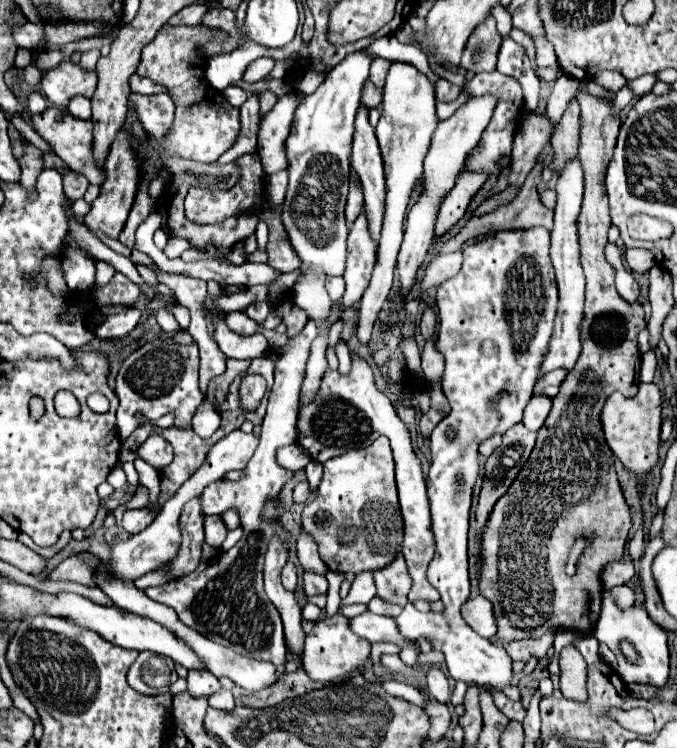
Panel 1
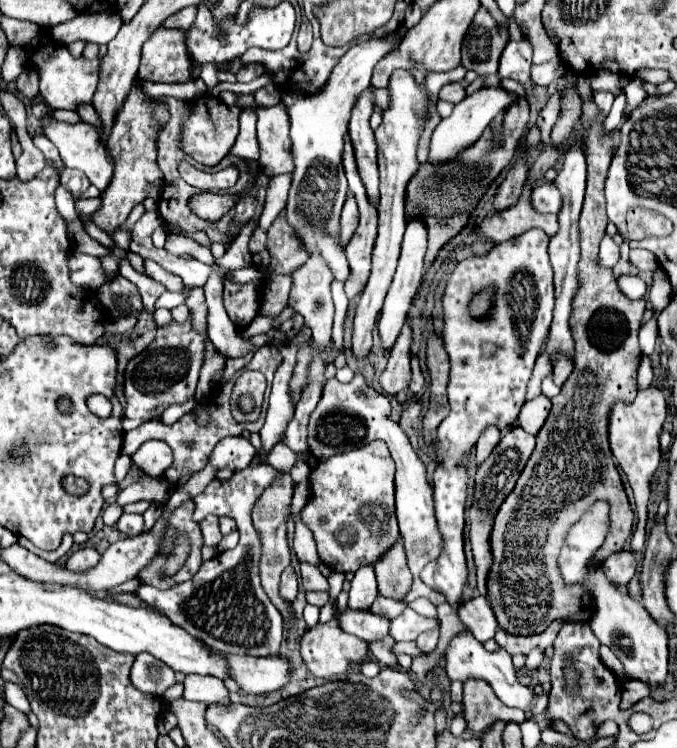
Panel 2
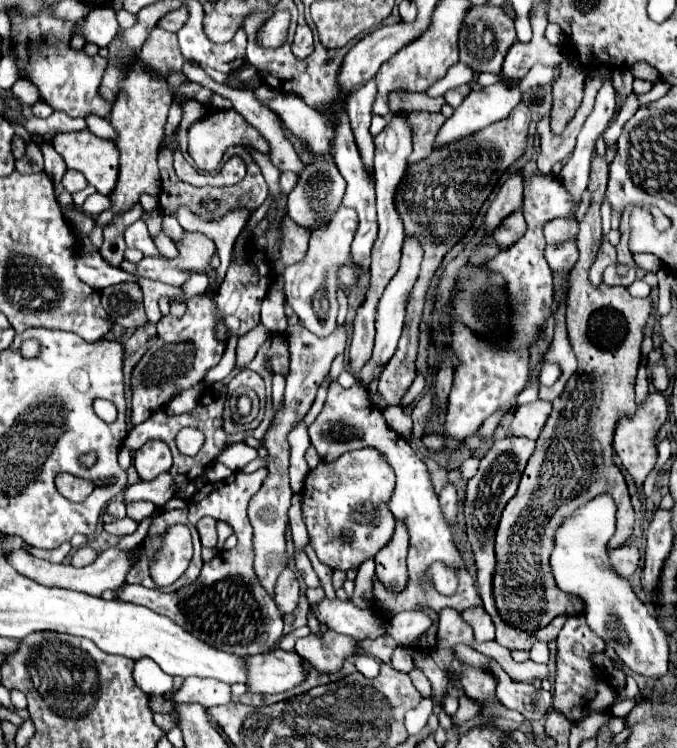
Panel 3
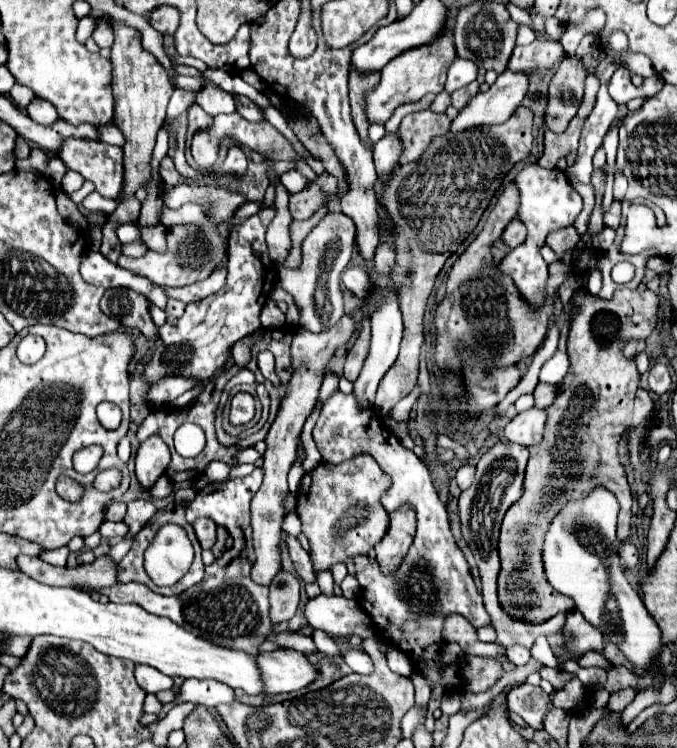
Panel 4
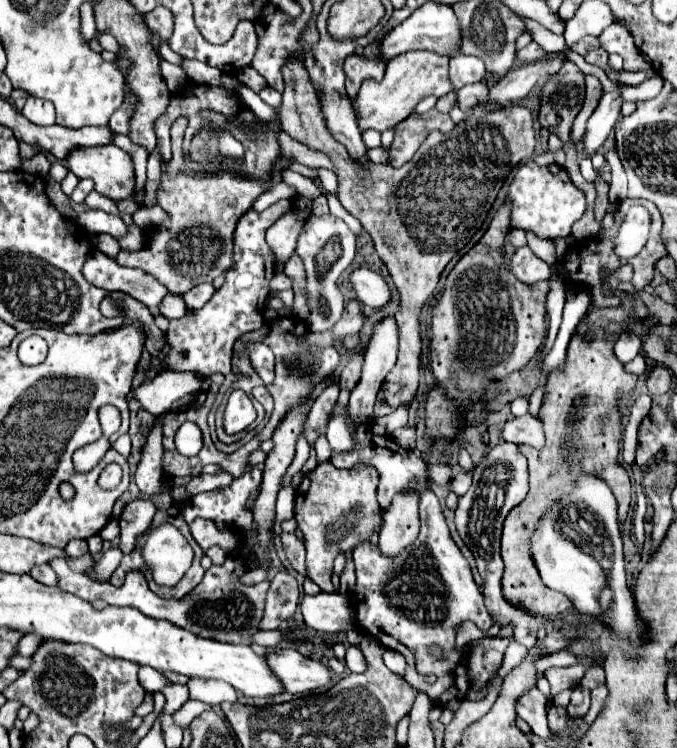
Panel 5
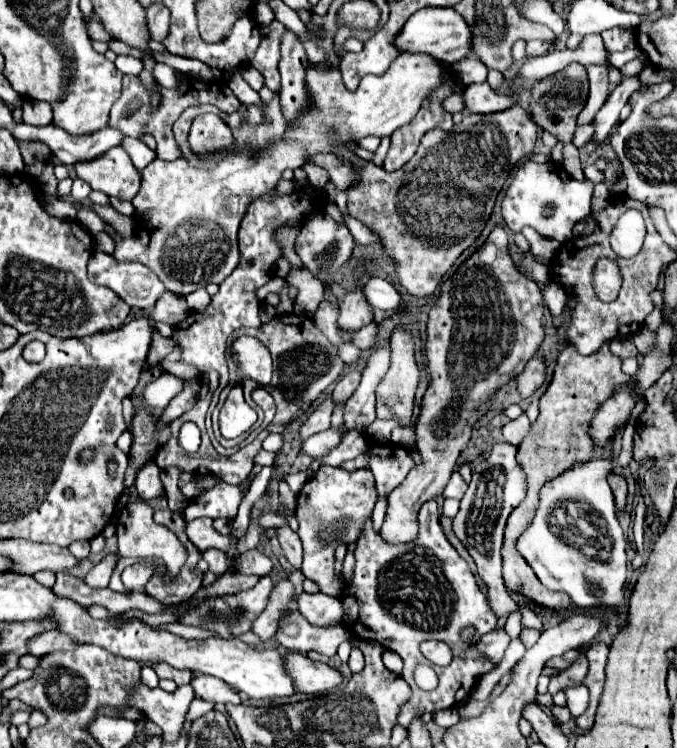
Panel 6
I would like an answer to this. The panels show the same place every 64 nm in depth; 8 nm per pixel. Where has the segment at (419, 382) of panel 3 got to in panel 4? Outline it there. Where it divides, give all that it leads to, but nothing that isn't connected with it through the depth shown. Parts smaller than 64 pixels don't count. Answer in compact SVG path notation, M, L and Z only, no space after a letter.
M416 386L414 388L414 392L412 394L408 394L404 400L400 400L394 408L392 408L392 412L390 412L390 416L392 416L392 422L394 424L400 424L400 422L406 422L408 418L410 418L410 410L412 410L412 406L414 406L414 402L418 400L418 394L420 394L420 388Z

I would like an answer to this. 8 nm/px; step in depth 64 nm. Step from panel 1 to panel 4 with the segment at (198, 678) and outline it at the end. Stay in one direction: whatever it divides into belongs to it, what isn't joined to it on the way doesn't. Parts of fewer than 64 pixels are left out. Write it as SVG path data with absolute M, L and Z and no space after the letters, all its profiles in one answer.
M186 680L182 684L180 698L176 702L165 704L158 714L158 721L162 720L167 713L180 702L196 702L206 708L214 708L222 702L232 702L234 700L234 690L228 688L226 684L220 684L216 680Z

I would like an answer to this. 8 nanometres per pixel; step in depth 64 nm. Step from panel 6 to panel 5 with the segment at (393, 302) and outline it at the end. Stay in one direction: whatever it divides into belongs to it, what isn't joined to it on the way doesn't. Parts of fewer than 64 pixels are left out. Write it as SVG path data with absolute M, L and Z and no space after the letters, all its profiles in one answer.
M368 268L354 270L350 282L356 292L356 298L368 308L384 308L392 298L392 290L386 280Z

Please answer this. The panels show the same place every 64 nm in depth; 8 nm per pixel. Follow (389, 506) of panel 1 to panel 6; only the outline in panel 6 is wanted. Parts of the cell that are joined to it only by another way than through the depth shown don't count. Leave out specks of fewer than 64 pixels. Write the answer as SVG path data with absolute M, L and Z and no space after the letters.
M320 466L316 476L304 484L298 496L298 536L304 546L302 574L320 586L320 592L334 597L341 596L343 582L335 575L334 550L340 542L346 546L356 542L362 530L362 524L372 516L378 492L374 488L374 476L368 468L348 472L344 468Z

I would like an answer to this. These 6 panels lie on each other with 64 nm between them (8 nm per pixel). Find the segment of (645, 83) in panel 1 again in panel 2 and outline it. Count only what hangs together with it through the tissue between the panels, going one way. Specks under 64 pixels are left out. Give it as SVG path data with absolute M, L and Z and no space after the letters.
M632 78L630 80L630 84L626 86L626 90L624 90L624 94L626 94L626 108L624 108L624 116L630 116L632 114L632 110L648 96L646 92L644 92L644 88L642 88L642 80L638 80L638 78Z

